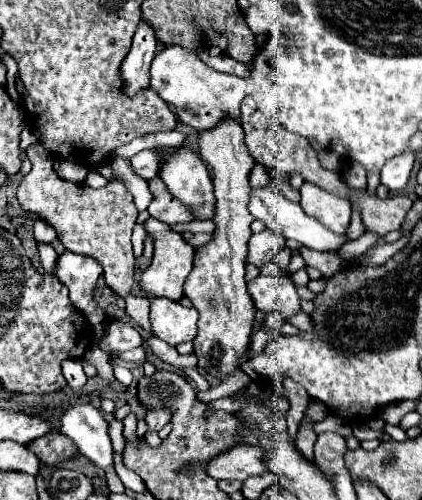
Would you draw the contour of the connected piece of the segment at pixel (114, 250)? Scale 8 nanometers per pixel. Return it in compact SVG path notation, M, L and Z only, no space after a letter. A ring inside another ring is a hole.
M31 146L27 156L33 164L33 170L21 181L17 189L17 198L23 210L55 228L57 238L63 242L65 250L75 254L91 256L105 268L107 286L111 286L119 296L123 296L125 311L137 326L151 332L150 299L131 295L131 286L135 284L135 260L131 252L131 234L137 222L139 210L135 208L133 196L121 182L107 182L107 186L93 190L87 184L75 184L61 180L51 166L51 156L45 148ZM45 184L45 188L41 186Z

